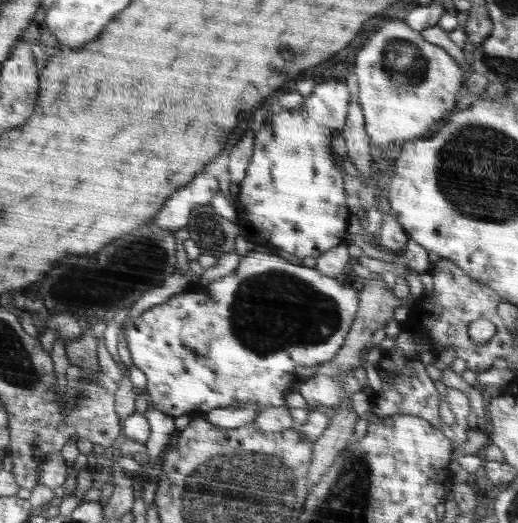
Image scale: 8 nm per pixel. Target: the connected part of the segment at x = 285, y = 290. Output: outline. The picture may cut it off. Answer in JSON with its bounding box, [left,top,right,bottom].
[121,250,360,419]

